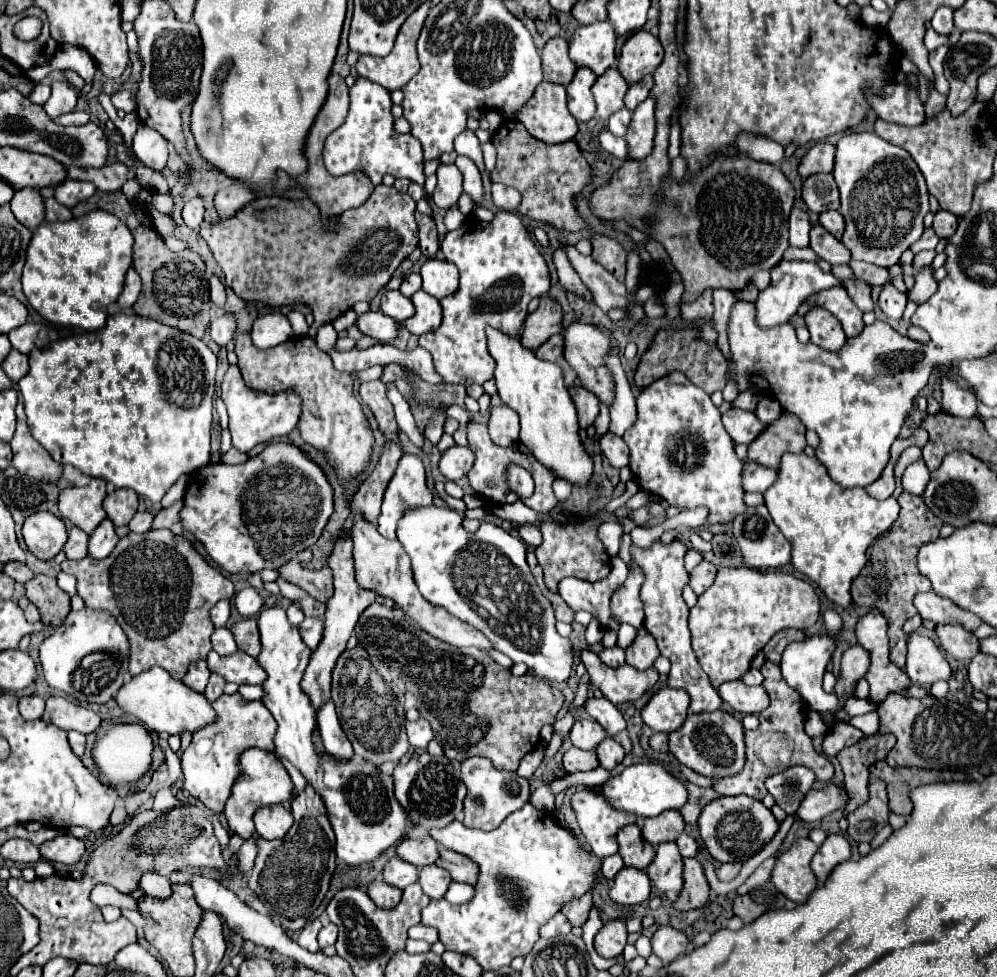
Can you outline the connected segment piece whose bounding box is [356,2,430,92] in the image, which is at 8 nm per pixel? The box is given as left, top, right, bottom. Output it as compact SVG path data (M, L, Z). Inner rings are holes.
M430 2L420 4L420 6L406 18L406 22L402 24L402 28L400 28L400 32L398 32L396 44L394 44L394 48L392 48L392 52L390 52L388 56L384 56L384 58L374 58L374 56L370 56L370 54L362 54L360 60L358 60L358 64L356 64L358 74L364 76L364 78L368 78L368 80L372 80L372 82L376 82L376 84L380 84L380 86L384 86L384 88L390 90L390 92L396 90L396 88L404 88L404 86L410 82L410 78L420 70L418 56L416 56L416 40L418 40L418 36L420 36L420 30L422 30L422 24L424 24L424 20L426 20L426 16L428 16L428 10L430 10Z

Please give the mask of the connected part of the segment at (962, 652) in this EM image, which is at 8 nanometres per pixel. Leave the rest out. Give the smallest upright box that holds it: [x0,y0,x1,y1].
[936,624,980,660]

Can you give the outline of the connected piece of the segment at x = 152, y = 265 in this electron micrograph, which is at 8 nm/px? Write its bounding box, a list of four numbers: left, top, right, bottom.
[72,192,210,338]

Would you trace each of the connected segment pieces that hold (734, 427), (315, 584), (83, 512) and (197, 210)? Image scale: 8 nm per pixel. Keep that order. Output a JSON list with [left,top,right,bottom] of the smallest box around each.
[[722,408,766,444],[280,562,332,602],[58,478,106,534],[181,196,205,228]]

